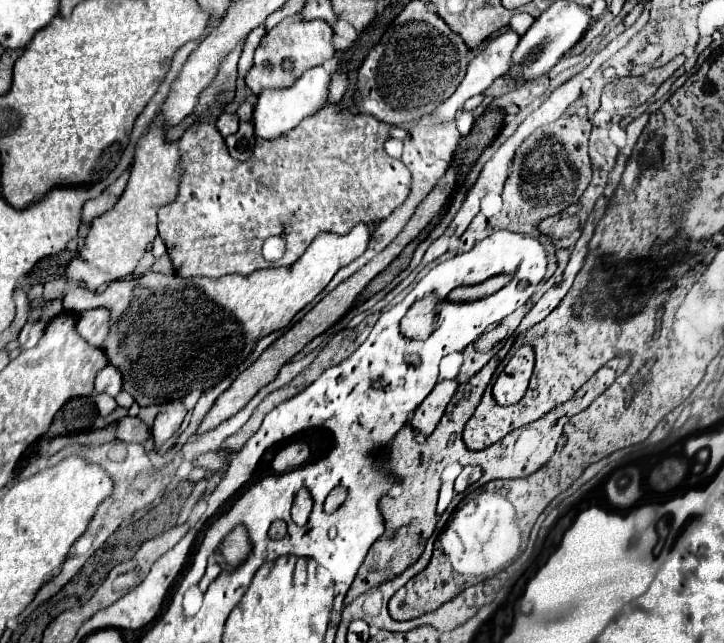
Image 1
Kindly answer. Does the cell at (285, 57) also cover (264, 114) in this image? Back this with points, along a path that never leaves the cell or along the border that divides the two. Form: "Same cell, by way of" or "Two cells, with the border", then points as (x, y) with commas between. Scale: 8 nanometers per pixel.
Two cells, with the border (257, 97), (267, 89), (286, 89), (287, 87), (294, 85), (303, 76), (303, 73), (306, 73), (310, 68), (316, 66), (323, 66)

